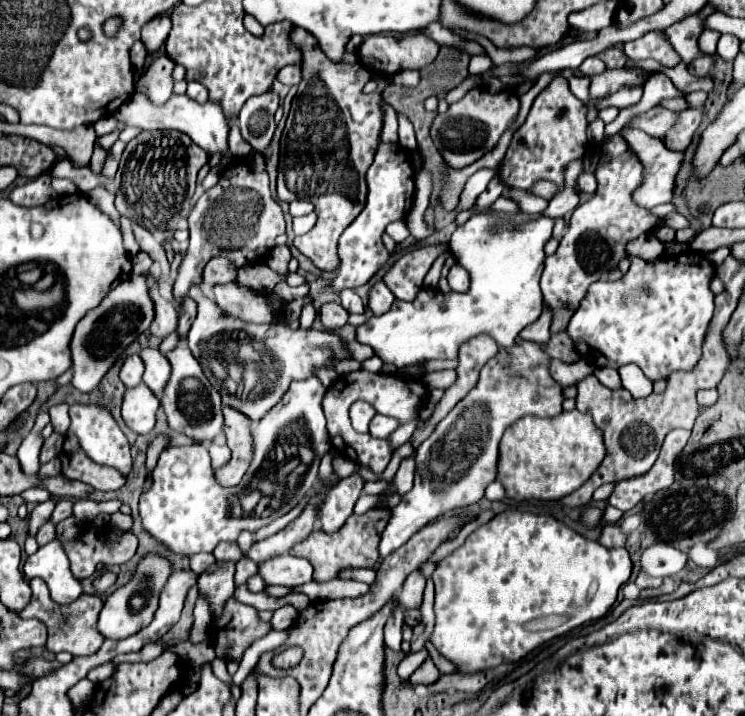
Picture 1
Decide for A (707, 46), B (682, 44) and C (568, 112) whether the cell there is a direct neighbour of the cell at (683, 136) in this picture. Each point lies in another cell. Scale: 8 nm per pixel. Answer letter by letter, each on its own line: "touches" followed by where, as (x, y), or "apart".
A: apart
B: apart
C: apart

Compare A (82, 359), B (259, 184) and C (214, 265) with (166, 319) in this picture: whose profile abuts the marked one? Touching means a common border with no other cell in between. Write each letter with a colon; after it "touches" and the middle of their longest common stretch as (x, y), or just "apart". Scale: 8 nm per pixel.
A: touches (152, 300)
B: touches (174, 303)
C: apart

